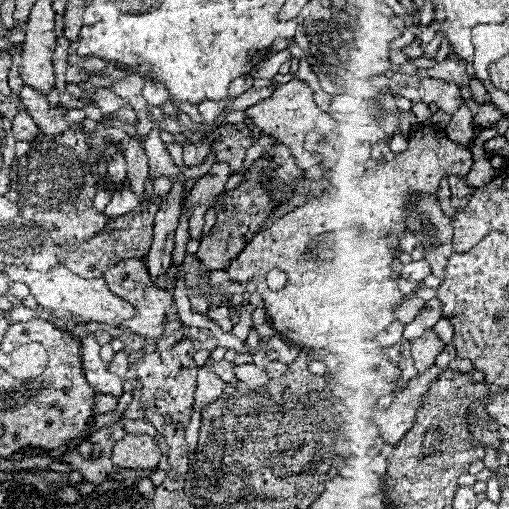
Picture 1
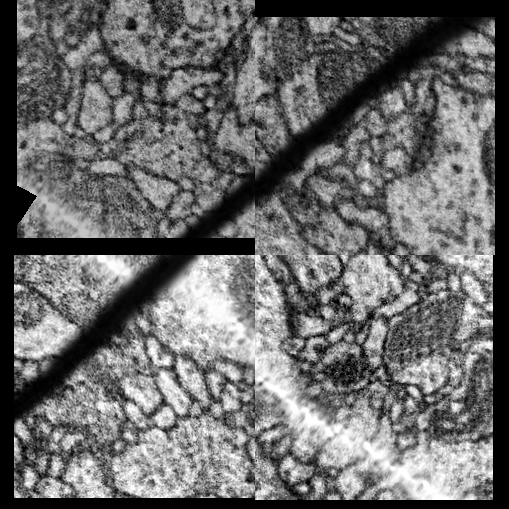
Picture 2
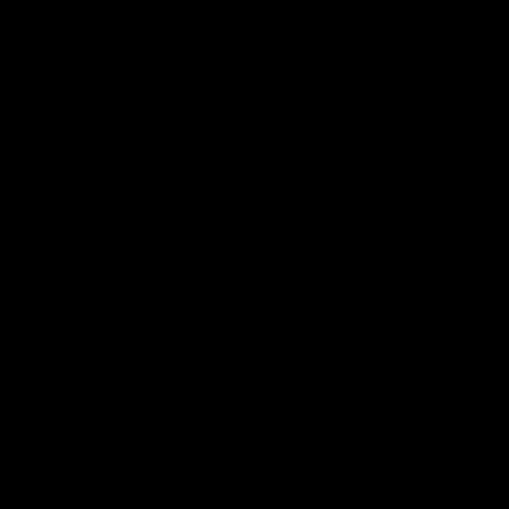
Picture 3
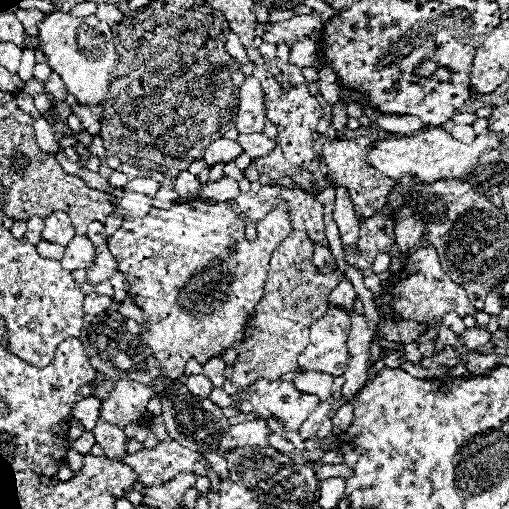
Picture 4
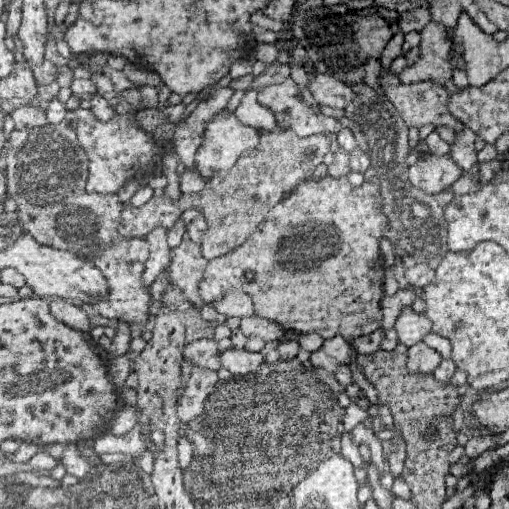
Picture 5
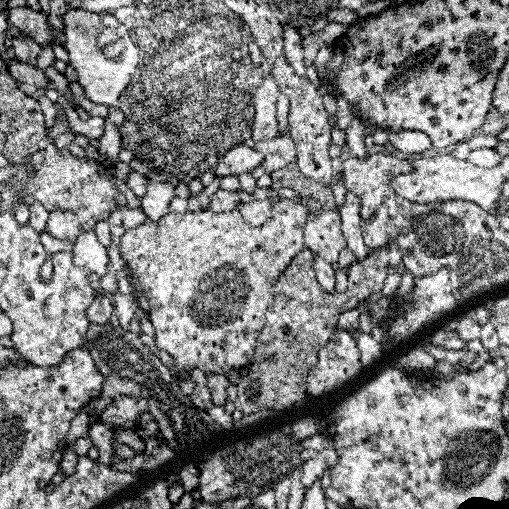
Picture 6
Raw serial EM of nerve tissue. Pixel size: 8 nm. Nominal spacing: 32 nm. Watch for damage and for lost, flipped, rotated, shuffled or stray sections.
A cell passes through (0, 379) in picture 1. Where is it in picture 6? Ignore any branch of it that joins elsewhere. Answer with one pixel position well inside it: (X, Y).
(429, 65)

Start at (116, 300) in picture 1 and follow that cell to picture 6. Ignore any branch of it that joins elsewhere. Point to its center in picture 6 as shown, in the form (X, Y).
(439, 177)

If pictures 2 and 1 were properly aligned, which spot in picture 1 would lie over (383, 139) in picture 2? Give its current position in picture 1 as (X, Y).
(133, 105)

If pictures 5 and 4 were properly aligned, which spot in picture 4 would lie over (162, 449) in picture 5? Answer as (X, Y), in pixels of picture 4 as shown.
(258, 39)

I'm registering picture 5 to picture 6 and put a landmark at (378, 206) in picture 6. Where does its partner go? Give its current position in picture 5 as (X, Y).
(123, 269)

